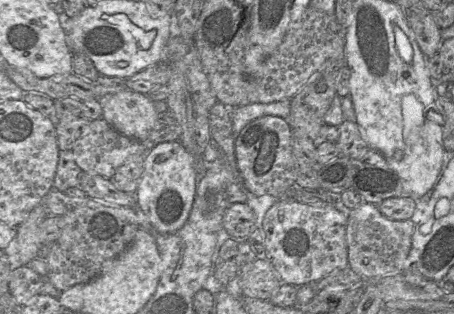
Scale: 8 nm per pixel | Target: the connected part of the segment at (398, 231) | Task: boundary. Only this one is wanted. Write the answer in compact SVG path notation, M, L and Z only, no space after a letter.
M362 202L347 211L346 243L349 267L362 279L404 274L414 228L415 224L410 219L390 220L382 215L378 206Z

